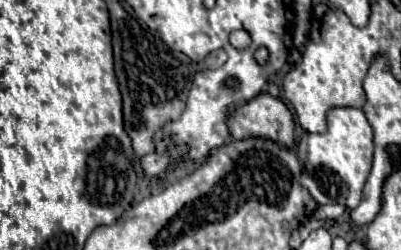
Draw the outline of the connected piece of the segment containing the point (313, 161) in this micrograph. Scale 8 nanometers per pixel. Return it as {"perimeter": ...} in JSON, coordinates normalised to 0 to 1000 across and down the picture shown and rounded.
{"perimeter":[[[843,428],[818,452],[818,524],[803,540],[758,540],[743,564],[743,636],[753,652],[753,740],[773,764],[773,780],[793,804],[793,820],[813,812],[853,812],[868,836],[883,836],[903,796],[908,732],[928,676],[928,620],[933,620],[933,548],[928,508],[903,436],[883,428]]]}

